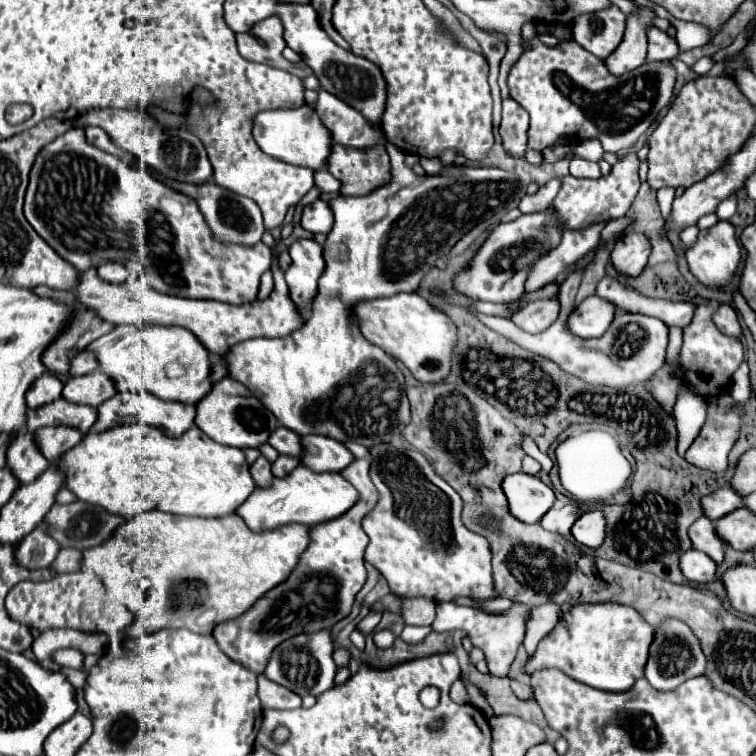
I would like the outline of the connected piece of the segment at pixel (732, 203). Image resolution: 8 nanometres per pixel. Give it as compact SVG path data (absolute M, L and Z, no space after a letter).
M732 194L732 196L728 196L726 200L722 200L720 204L718 204L718 210L716 210L716 214L720 216L720 220L730 220L734 214L736 214L736 196Z

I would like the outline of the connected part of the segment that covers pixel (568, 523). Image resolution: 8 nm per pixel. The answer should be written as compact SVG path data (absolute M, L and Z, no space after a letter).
M566 504L566 506L552 506L544 518L540 518L540 526L548 532L556 532L564 538L570 538L570 528L576 522L576 518L580 516L580 508L578 504Z

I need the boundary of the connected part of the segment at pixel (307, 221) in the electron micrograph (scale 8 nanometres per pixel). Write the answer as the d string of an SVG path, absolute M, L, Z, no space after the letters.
M316 200L314 204L304 208L300 224L312 234L328 234L334 224L334 214L324 200Z

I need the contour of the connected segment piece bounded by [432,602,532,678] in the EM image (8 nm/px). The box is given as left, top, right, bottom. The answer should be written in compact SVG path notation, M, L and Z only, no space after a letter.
M440 602L436 606L436 620L434 620L432 628L439 633L451 630L466 632L466 636L472 640L472 644L484 652L484 660L490 670L490 676L504 678L510 670L510 664L512 664L520 644L526 638L526 622L530 620L530 614L532 614L532 606L518 604L518 602L512 604L506 612L498 614L498 616L482 614L480 610L468 608L468 606L456 606L454 602Z

